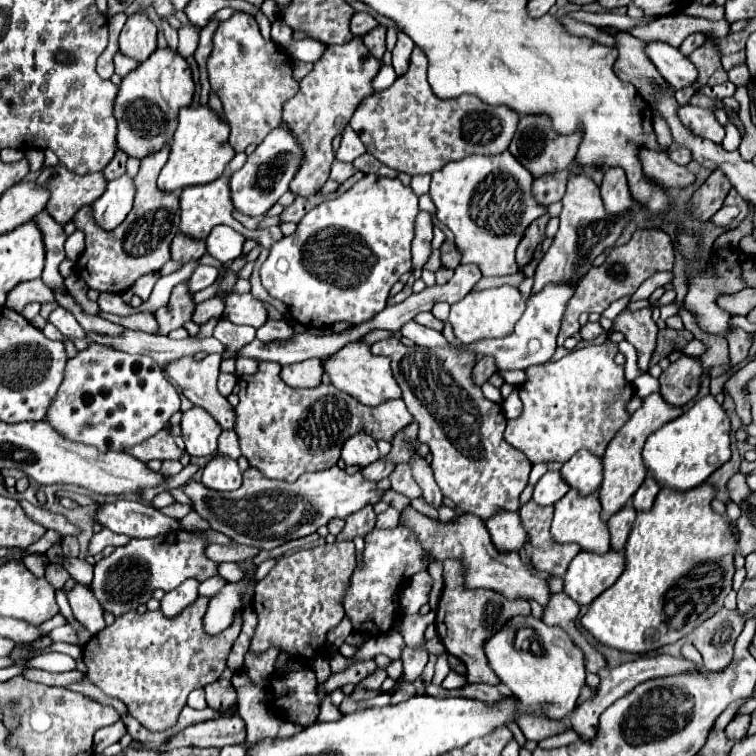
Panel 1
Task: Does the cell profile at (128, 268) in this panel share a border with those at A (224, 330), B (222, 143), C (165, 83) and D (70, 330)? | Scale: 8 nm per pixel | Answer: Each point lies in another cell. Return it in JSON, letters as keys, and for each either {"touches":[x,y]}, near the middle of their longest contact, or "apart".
{"A":"apart","B":{"touches":[159,175]},"C":{"touches":[154,152]},"D":"apart"}

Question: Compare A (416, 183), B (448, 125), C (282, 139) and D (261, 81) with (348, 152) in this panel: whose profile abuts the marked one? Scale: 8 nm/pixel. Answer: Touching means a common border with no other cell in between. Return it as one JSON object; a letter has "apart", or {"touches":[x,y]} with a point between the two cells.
{"A":"apart","B":{"touches":[358,136]},"C":"apart","D":"apart"}

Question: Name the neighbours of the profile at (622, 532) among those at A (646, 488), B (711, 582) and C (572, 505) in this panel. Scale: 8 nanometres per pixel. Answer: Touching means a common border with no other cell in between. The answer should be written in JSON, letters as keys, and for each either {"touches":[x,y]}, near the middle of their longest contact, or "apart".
{"A":{"touches":[633,507]},"B":{"touches":[629,532]},"C":{"touches":[609,535]}}

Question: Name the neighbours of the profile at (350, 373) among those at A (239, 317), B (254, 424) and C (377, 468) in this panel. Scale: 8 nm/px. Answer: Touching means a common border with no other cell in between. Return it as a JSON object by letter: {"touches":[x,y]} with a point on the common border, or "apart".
{"A":"apart","B":{"touches":[359,400]},"C":"apart"}

